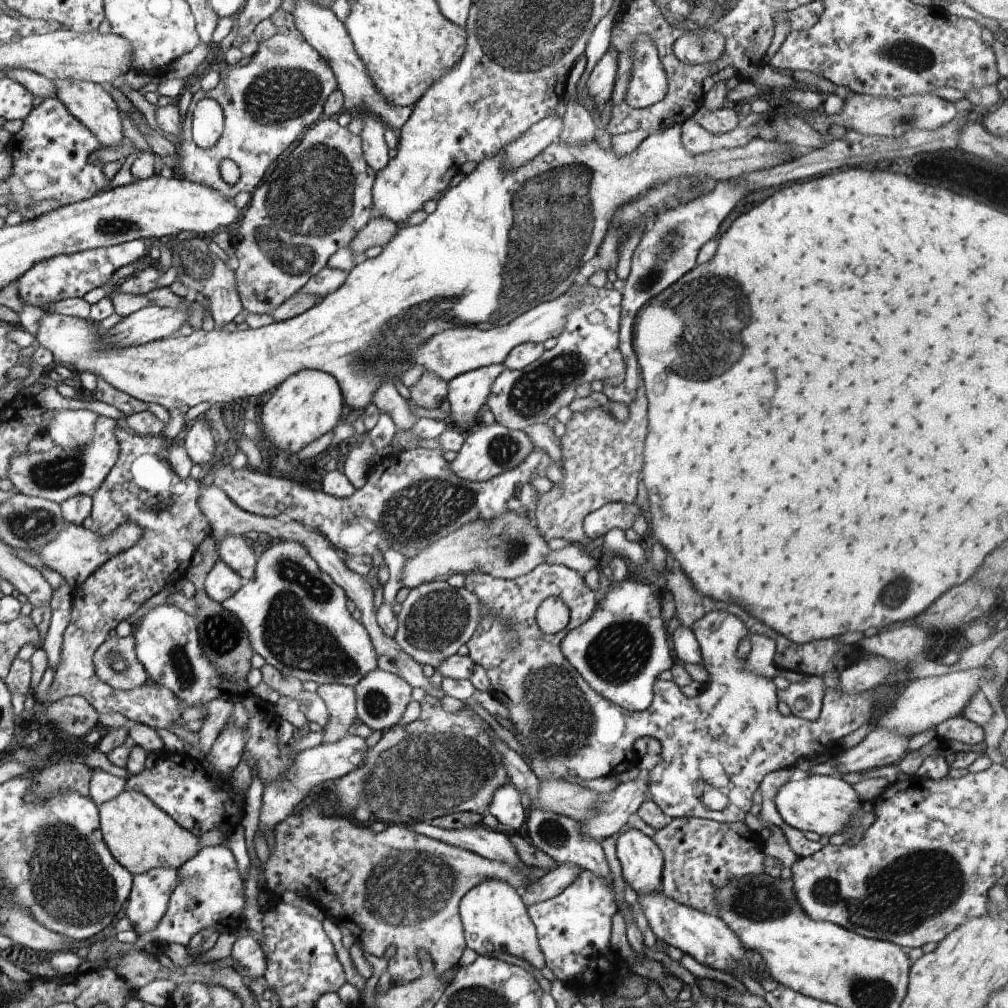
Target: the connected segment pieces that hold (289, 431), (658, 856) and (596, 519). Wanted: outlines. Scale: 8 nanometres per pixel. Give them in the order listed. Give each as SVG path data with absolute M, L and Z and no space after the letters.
M303 369L274 390L272 398L264 404L260 429L273 446L291 457L317 438L334 431L346 411L342 390L334 376L320 370Z
M634 828L621 833L616 855L624 881L638 895L661 891L664 856L658 844Z
M609 503L599 510L592 512L585 517L583 522L584 534L588 540L594 541L597 538L605 538L610 530L622 530L634 528L636 516L640 516L642 510L635 503Z

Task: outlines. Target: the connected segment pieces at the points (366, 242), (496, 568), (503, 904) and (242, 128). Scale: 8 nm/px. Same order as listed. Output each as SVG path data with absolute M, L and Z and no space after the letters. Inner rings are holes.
M371 216L370 222L356 234L352 240L351 248L357 257L356 265L360 259L365 258L364 251L373 246L384 247L400 230L402 226L396 225L386 216Z
M504 512L498 518L492 518L488 522L486 520L468 522L464 526L460 526L458 530L446 534L444 538L436 540L434 544L426 546L414 558L408 558L406 566L402 570L402 584L404 584L404 588L412 590L434 581L447 581L453 575L461 574L466 576L475 573L486 574L496 579L514 580L514 578L529 574L540 564L545 563L546 556L550 552L548 544L538 534L538 528L530 525L530 520L527 516L516 514L516 512Z
M484 880L459 903L459 914L464 926L466 947L478 955L498 955L500 952L523 959L538 969L546 967L544 956L538 946L536 926L532 923L521 891L502 880Z
M278 8L270 18L276 28L288 28L288 34L280 32L280 34L274 34L266 40L258 41L258 50L246 66L231 67L224 80L220 77L218 86L214 90L205 92L200 89L196 91L192 96L192 100L190 100L186 119L181 124L181 134L175 139L180 158L178 158L171 174L191 182L206 184L206 186L218 190L224 198L228 198L230 201L233 201L239 192L253 193L256 186L262 182L262 178L264 178L270 164L278 160L302 134L322 119L326 100L338 90L338 82L334 77L334 72L332 72L326 60L306 42L297 30L296 24L294 24L294 16L287 14L282 8ZM203 99L213 99L218 102L218 105L222 108L224 118L224 131L220 136L220 140L211 148L206 149L194 143L191 130L192 102L198 103ZM225 159L234 161L240 170L240 180L234 186L226 184L220 175L220 162Z

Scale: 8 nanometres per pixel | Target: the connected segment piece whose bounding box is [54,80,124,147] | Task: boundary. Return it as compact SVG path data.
M56 80L58 88L57 98L61 100L70 115L73 115L78 122L84 124L98 140L106 147L116 147L122 144L122 122L120 122L120 112L116 108L116 102L110 100L106 90L99 83L88 82L86 80Z

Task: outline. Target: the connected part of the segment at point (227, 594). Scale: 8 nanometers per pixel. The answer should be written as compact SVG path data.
M219 560L205 580L204 592L208 594L210 600L222 604L237 594L243 585L244 582L240 576L231 570L230 566Z

